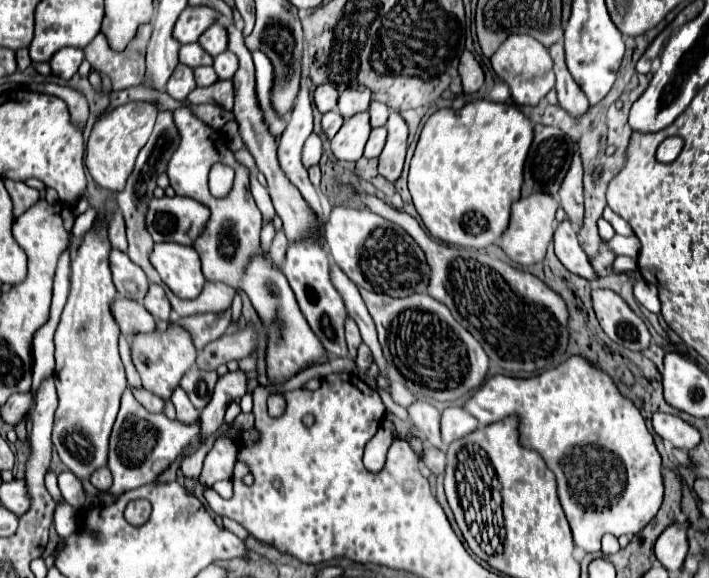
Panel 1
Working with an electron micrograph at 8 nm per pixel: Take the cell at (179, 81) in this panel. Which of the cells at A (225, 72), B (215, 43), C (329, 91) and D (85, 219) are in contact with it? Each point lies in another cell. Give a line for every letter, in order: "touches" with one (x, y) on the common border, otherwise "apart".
A: apart
B: apart
C: apart
D: apart

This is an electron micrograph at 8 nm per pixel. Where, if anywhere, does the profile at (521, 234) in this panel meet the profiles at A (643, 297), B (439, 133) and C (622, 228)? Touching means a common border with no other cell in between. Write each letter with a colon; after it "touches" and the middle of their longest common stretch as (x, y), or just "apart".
A: apart
B: touches (508, 219)
C: apart

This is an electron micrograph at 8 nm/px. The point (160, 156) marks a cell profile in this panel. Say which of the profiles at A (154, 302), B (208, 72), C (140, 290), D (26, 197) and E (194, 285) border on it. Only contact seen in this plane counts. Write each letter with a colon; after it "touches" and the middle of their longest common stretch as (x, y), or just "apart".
A: touches (158, 284)
B: apart
C: touches (138, 265)
D: apart
E: touches (155, 267)

